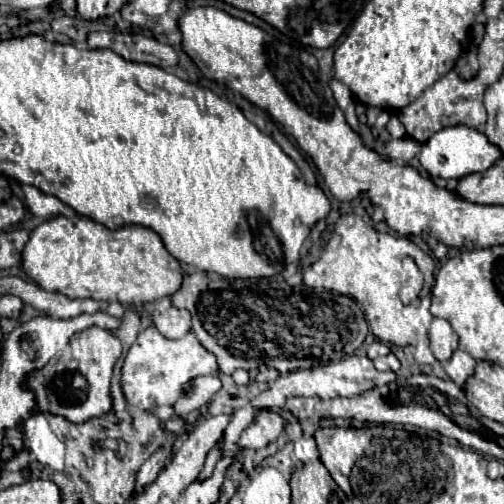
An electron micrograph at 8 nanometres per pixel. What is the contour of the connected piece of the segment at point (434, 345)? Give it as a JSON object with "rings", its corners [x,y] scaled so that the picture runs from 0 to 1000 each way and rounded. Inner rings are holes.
{"rings":[[[859,633],[851,649],[855,696],[867,716],[887,716],[907,696],[907,665],[883,633]]]}

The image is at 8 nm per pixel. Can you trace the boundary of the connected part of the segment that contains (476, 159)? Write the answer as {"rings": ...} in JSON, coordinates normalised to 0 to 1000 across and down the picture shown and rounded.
{"rings":[[[919,248],[883,252],[867,260],[851,280],[839,284],[831,304],[835,331],[859,351],[879,351],[879,355],[915,355],[923,347],[962,339],[990,319],[994,319],[994,300],[982,288],[966,284],[966,276],[954,264]]]}

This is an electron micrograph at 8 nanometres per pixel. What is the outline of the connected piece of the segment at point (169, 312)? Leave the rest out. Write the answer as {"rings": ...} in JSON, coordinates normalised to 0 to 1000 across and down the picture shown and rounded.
{"rings":[[[331,609],[319,617],[304,617],[300,633],[308,653],[331,673],[359,673],[379,657],[379,625],[363,613]]]}

